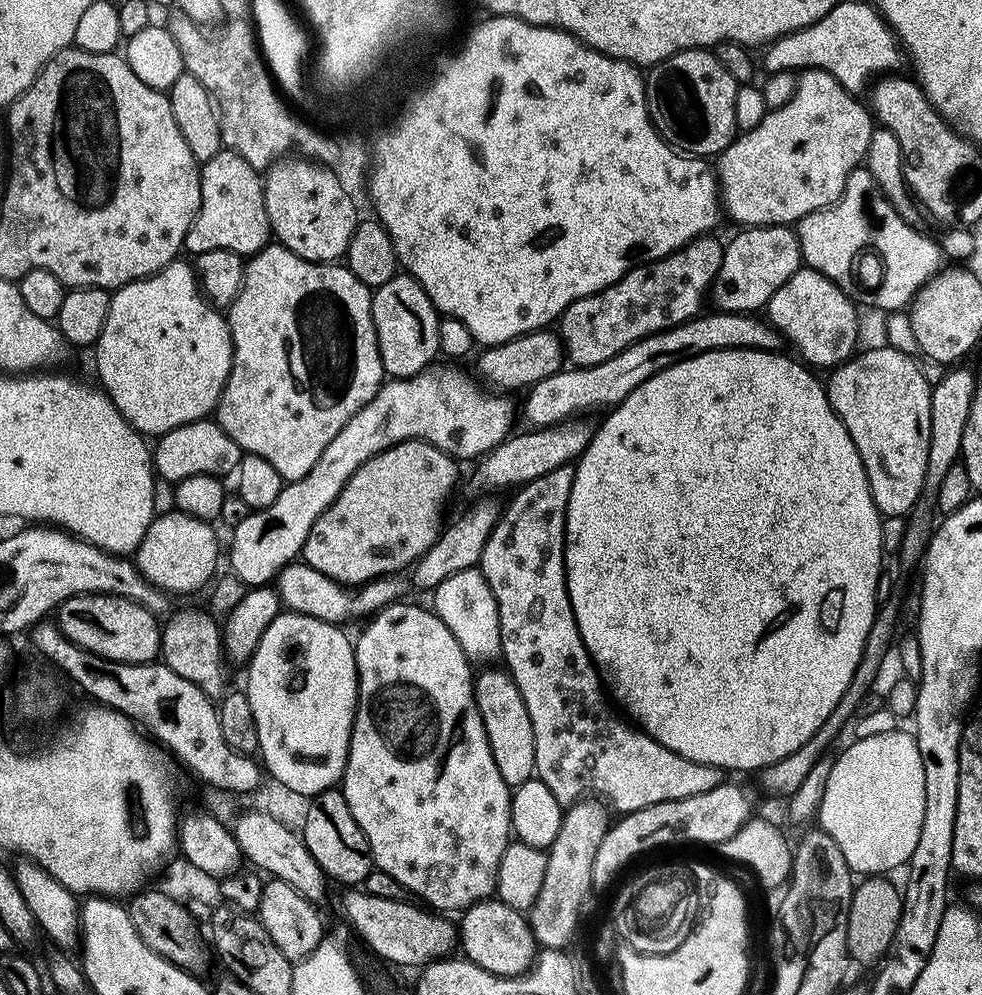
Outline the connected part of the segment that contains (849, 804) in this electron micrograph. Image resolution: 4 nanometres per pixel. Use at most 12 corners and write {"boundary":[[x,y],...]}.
{"boundary":[[911,731],[853,739],[819,827],[864,878],[903,869],[926,810]]}

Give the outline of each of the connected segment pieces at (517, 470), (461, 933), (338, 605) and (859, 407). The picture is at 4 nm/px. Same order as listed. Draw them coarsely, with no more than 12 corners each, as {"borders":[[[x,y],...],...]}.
{"borders":[[[580,418],[517,431],[479,461],[472,484],[519,489],[580,459]],[[489,898],[463,909],[467,959],[495,976],[529,967],[525,913]],[[484,498],[401,572],[345,587],[303,562],[274,580],[289,612],[341,626],[477,567],[500,520]],[[866,349],[827,373],[876,509],[916,507],[930,446],[913,357]]]}

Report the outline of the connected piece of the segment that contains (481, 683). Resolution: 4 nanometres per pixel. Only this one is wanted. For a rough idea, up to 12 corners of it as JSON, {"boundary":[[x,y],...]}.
{"boundary":[[503,667],[474,680],[476,704],[515,790],[536,770],[534,726]]}

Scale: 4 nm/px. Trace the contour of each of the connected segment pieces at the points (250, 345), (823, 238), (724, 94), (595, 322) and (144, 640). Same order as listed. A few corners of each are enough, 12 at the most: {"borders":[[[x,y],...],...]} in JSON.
{"borders":[[[279,242],[214,416],[302,479],[386,380],[373,289]],[[861,166],[796,221],[800,259],[853,301],[907,309],[942,268]],[[711,51],[651,65],[656,131],[719,157],[738,132],[738,83]],[[705,234],[574,302],[589,368],[701,315],[724,244]],[[85,592],[54,619],[103,660],[160,656],[161,621],[133,600]]]}

